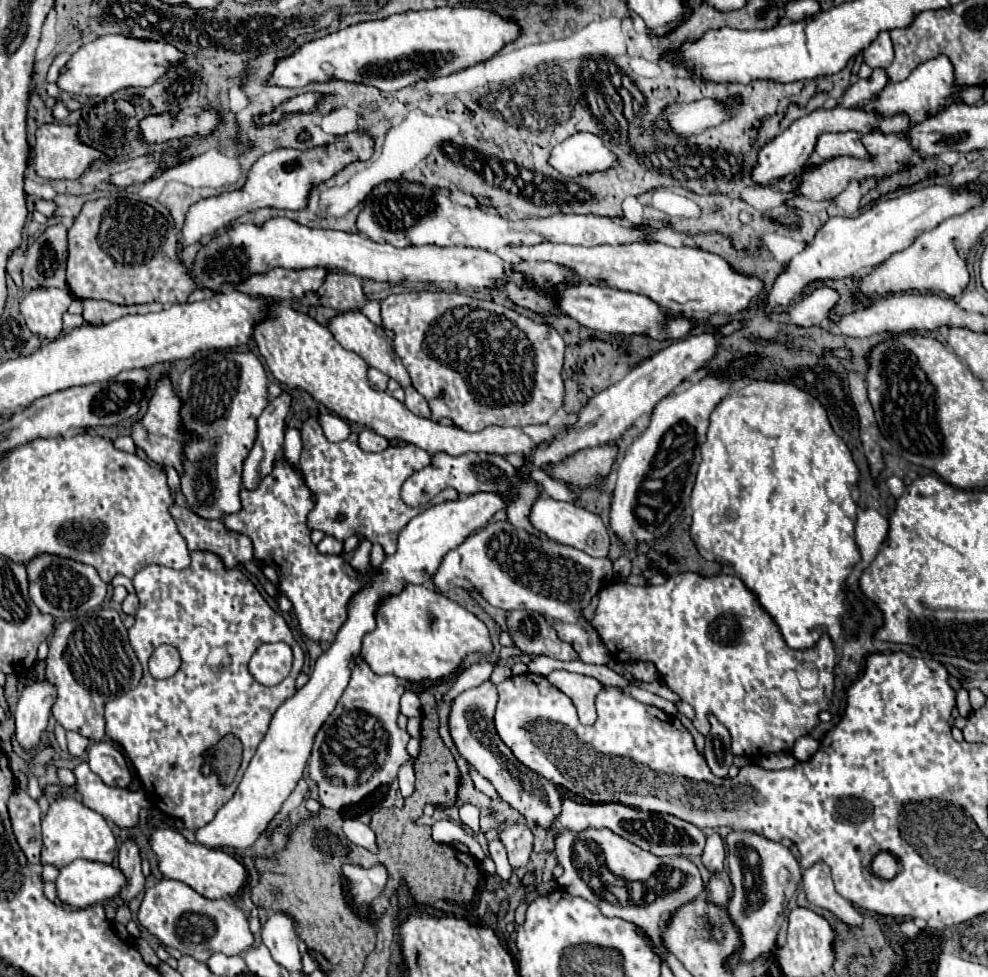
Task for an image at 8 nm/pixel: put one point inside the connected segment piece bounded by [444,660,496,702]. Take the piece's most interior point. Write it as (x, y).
(475, 674)

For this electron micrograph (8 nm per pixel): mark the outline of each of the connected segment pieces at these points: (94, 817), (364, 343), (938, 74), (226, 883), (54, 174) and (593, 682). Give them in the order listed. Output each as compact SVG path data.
M74 796L56 798L54 802L50 802L50 808L42 818L42 836L44 836L42 864L68 866L76 858L86 858L86 860L96 860L96 862L114 860L116 840L114 840L112 828L108 826L104 816L90 810Z
M344 312L344 314L338 314L338 316L330 318L326 326L328 326L328 330L332 332L332 336L334 336L346 350L352 350L352 352L356 352L358 356L362 356L368 366L378 368L380 372L388 374L388 376L394 378L402 388L410 386L410 376L408 376L408 372L406 372L402 360L398 358L398 354L396 354L392 342L386 338L382 326L372 324L362 312Z
M940 54L924 64L920 64L918 68L912 70L912 74L902 80L902 82L888 82L884 86L884 90L880 92L880 96L868 100L866 104L860 104L858 108L864 112L872 112L878 114L882 118L892 118L896 114L906 114L910 120L910 126L916 126L920 122L924 122L928 116L940 114L942 110L946 110L946 106L954 104L954 96L958 96L960 92L968 90L970 86L960 86L956 82L956 74L954 74L954 66L950 62L948 56Z
M158 828L150 834L150 846L160 858L160 872L166 878L180 880L210 900L236 898L246 884L246 868L224 850L206 850L204 846L184 840L182 834L168 828Z
M50 122L50 124L42 124L36 130L36 144L34 144L34 168L36 174L40 178L48 178L48 180L56 180L56 178L68 178L68 180L76 180L80 178L94 162L108 162L110 158L102 152L96 150L88 144L84 144L80 140L78 134L78 126L68 126L68 124L60 124L60 122Z
M554 670L552 674L548 674L548 680L574 702L582 724L594 724L594 698L604 690L604 684L600 680L566 670Z

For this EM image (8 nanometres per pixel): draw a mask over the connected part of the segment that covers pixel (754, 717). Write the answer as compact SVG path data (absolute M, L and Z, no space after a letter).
M682 572L676 576L666 578L664 584L660 586L632 586L632 584L610 584L604 586L600 590L600 602L596 608L596 616L592 620L592 626L598 630L602 642L606 644L606 648L610 650L610 656L618 662L632 662L632 660L644 660L644 662L652 662L660 674L660 678L666 682L666 686L676 692L684 702L688 702L694 708L694 720L692 724L696 726L696 730L700 734L708 734L710 732L710 722L708 716L714 714L732 734L732 752L738 756L768 756L774 752L792 752L792 746L798 738L806 736L820 720L818 720L818 712L826 710L834 692L834 642L830 640L828 634L822 634L820 640L816 642L814 648L810 650L792 650L784 638L782 632L778 628L778 624L772 620L772 616L760 606L756 594L738 578L738 576L728 576L728 574L720 574L720 576L700 576L694 572Z

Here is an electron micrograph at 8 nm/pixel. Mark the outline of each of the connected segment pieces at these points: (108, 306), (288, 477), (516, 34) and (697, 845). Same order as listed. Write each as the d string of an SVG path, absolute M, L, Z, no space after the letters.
M82 300L84 306L84 320L98 326L108 324L116 318L128 316L128 314L148 314L148 312L160 312L162 304L140 304L140 306L114 306L112 302L102 300Z
M284 456L274 460L272 472L262 478L256 490L240 490L242 510L228 514L222 524L228 532L244 534L252 540L254 560L272 562L278 574L278 590L284 594L298 616L302 632L316 642L334 642L338 630L348 618L348 604L354 594L372 584L372 578L380 572L370 566L366 572L358 572L342 556L322 554L310 540L308 514L314 508L312 494L300 476Z
M478 6L408 10L384 20L358 22L304 42L294 54L276 60L266 84L302 88L312 82L344 80L392 92L486 62L506 44L516 42L520 38L520 30L522 26L512 18L502 18L496 12L482 10Z
M562 798L560 814L556 816L556 824L568 830L584 830L584 828L610 828L612 832L628 838L642 850L648 850L656 856L690 856L702 854L706 836L700 828L690 822L684 822L670 814L650 814L636 808L628 808L624 804L576 804L574 800Z

